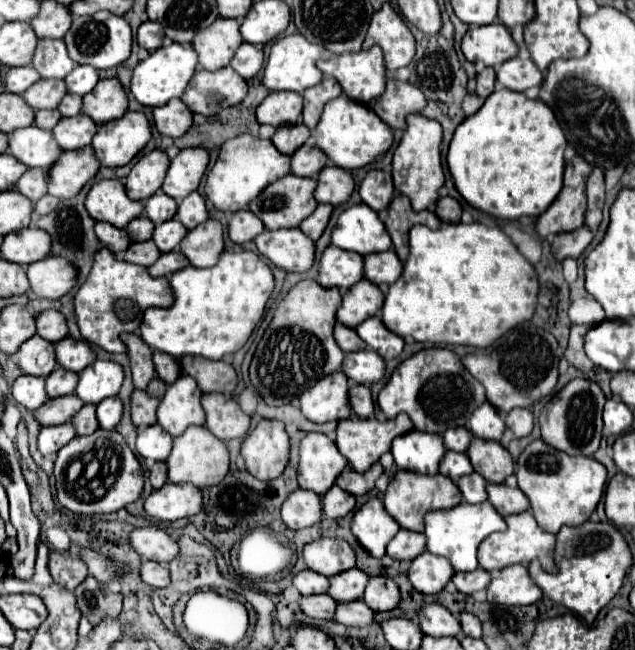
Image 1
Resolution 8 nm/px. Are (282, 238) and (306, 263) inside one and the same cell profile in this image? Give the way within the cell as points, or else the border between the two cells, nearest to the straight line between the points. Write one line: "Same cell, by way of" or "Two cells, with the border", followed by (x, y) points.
Same cell, by way of (296, 247), (304, 257)

